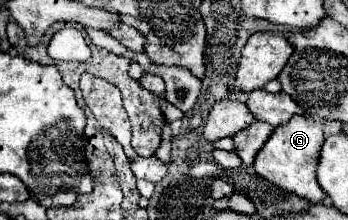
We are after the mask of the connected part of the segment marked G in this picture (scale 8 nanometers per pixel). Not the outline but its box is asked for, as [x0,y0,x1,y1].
[254,116,326,202]

